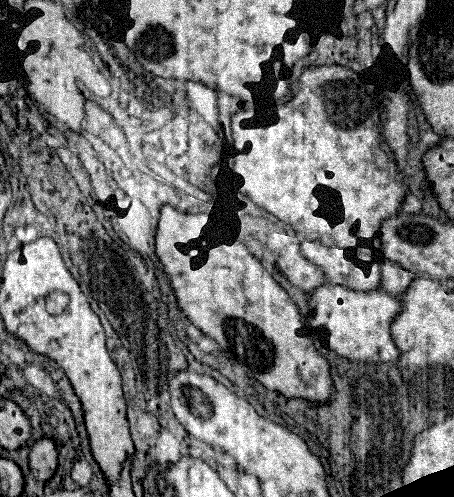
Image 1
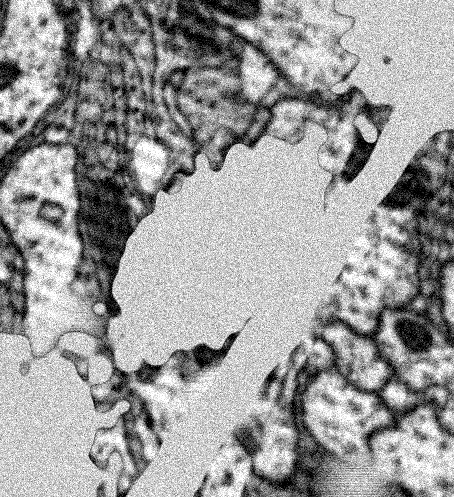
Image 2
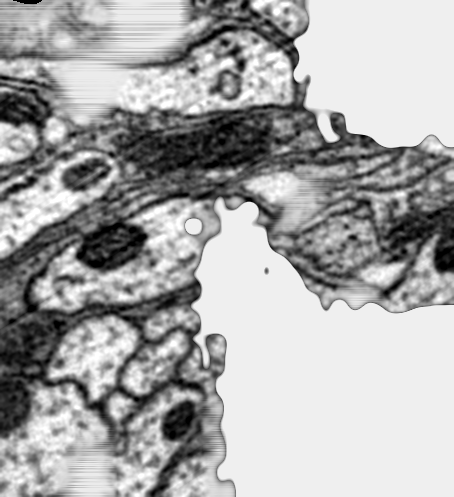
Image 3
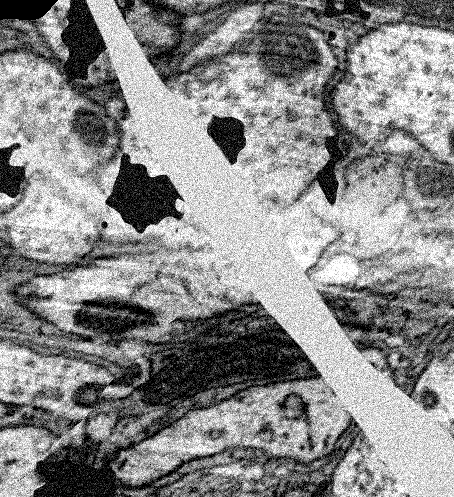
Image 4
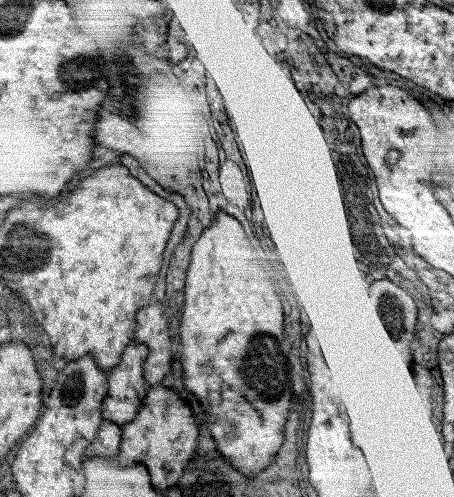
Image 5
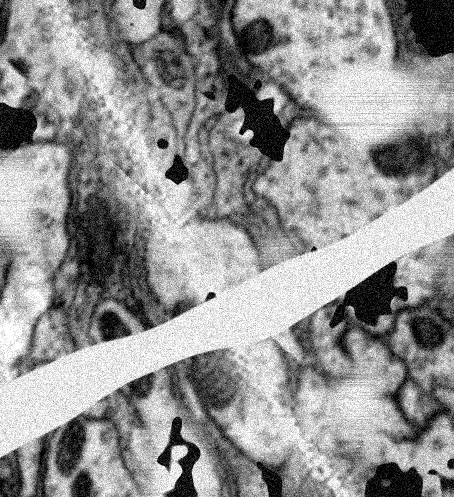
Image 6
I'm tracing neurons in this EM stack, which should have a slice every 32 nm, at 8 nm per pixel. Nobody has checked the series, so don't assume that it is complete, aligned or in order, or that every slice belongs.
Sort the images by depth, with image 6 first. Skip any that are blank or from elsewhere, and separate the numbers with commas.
6, 5, 2, 3, 1, 4

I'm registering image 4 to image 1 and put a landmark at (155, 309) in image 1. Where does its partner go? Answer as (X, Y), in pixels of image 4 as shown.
(218, 339)

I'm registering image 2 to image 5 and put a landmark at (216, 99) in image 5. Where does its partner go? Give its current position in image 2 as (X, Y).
(129, 78)

